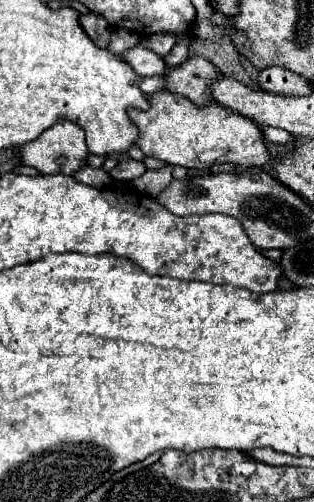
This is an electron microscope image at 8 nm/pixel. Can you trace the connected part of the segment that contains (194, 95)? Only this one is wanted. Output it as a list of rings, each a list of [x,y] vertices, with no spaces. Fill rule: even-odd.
[[[189,56],[179,66],[165,66],[167,90],[187,96],[197,106],[213,102],[209,82],[221,78],[221,72],[201,56]]]

